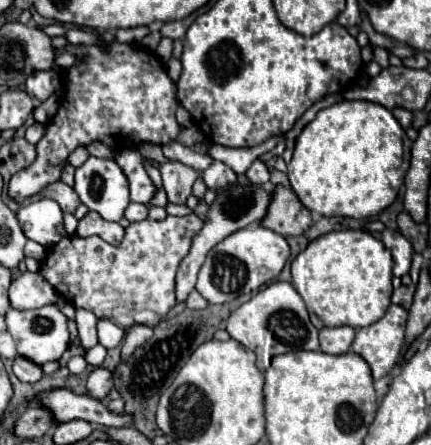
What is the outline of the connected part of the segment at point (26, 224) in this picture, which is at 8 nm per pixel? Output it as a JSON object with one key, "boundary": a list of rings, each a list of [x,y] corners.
{"boundary":[[[41,198],[39,202],[21,206],[17,210],[17,220],[25,236],[41,246],[55,246],[65,236],[63,212],[51,198]]]}

